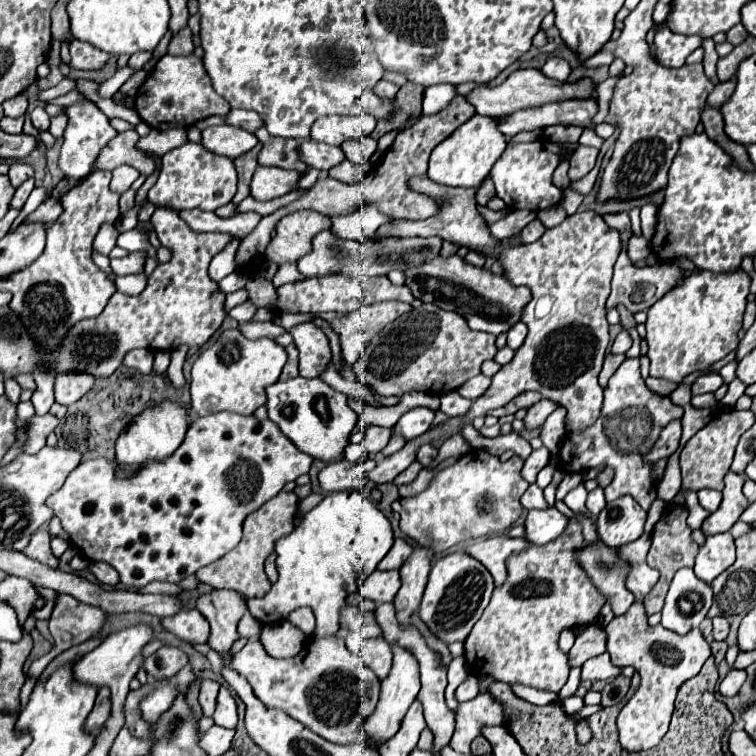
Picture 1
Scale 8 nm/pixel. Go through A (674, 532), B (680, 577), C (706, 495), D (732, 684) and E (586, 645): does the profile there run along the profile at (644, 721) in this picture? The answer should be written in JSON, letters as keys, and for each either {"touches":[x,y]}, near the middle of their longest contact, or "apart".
{"A":{"touches":[644,609]},"B":{"touches":[677,632]},"C":"apart","D":"apart","E":{"touches":[606,637]}}

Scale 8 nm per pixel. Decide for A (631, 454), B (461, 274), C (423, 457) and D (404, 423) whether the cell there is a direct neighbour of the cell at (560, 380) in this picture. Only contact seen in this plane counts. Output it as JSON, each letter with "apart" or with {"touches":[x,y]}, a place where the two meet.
{"A":{"touches":[595,420]},"B":{"touches":[520,285]},"C":{"touches":[419,448]},"D":{"touches":[418,435]}}

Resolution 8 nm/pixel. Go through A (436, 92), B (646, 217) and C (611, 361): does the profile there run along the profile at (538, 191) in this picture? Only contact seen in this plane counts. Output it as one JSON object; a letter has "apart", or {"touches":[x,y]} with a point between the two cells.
{"A":"apart","B":"apart","C":"apart"}

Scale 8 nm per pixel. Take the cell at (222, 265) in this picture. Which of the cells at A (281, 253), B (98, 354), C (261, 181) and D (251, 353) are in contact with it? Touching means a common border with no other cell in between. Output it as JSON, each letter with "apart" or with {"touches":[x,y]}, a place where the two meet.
{"A":"apart","B":{"touches":[211,260]},"C":"apart","D":"apart"}

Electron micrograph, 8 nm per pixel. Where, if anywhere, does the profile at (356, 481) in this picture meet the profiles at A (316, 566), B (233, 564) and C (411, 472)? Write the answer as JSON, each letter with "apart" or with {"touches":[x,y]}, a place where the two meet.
{"A":{"touches":[343,490]},"B":"apart","C":"apart"}

